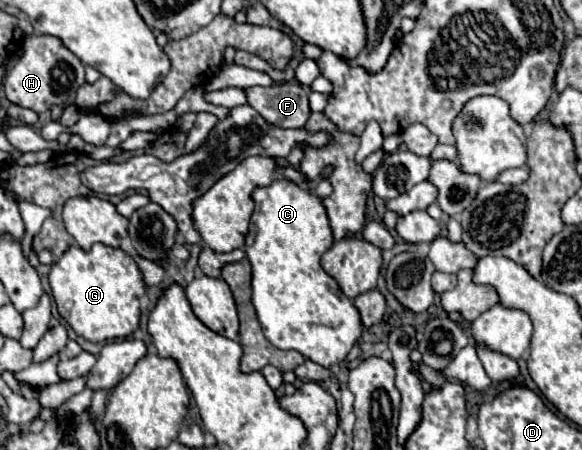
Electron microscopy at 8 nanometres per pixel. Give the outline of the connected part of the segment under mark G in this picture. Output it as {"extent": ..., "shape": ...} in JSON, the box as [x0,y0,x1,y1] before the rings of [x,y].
{"extent":[52,243,146,343],"shape":[[[96,243],[90,251],[70,247],[52,267],[52,297],[60,317],[84,339],[102,343],[106,339],[128,337],[140,321],[140,297],[146,293],[142,273],[132,257],[122,249]]]}

